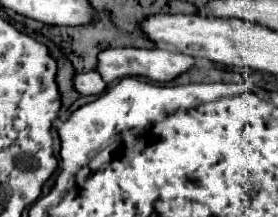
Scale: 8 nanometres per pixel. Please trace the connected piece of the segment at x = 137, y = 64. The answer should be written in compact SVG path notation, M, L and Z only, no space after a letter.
M114 48L114 50L102 50L98 54L98 66L96 72L104 78L106 84L114 84L120 78L126 76L142 76L154 82L170 82L176 76L180 76L182 72L190 70L194 66L194 58L186 56L186 54L178 54L178 52L170 52L170 50L162 50L162 48Z

